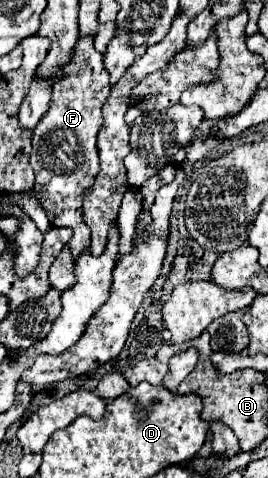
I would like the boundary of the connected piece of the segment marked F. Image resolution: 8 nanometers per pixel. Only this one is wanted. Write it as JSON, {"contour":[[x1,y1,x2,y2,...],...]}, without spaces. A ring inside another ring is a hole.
{"contour":[[79,36,75,52,71,52,71,64,67,64,67,80,51,86,51,104,47,116,39,120,33,130,33,152,31,166,35,170,35,186,39,202,43,204,49,222,55,226,73,228,73,238,69,240,71,256,77,260,91,244,91,232,81,216,83,192,93,184,99,172,97,154,97,132,103,124,101,106,109,96,109,74,103,66,103,54,95,50,91,36]]}

